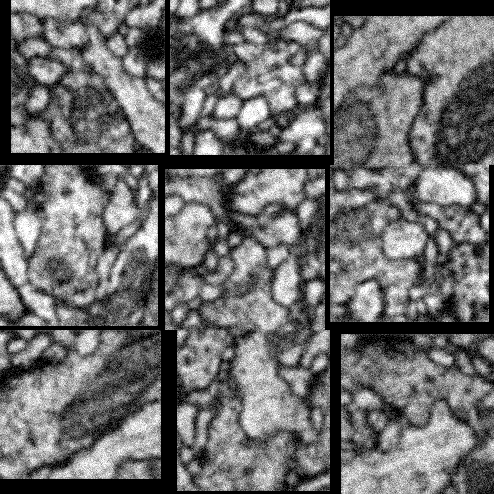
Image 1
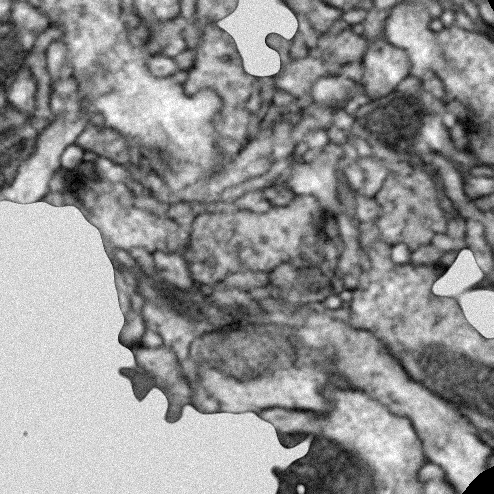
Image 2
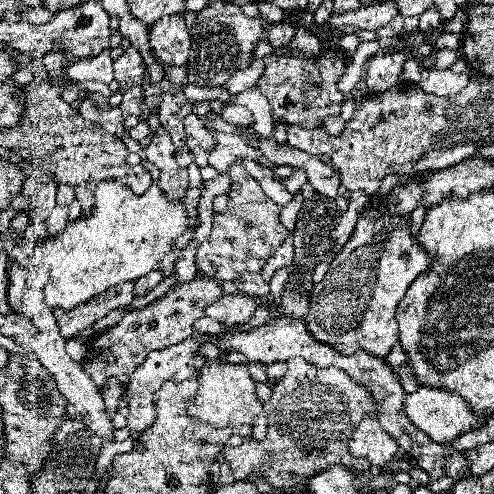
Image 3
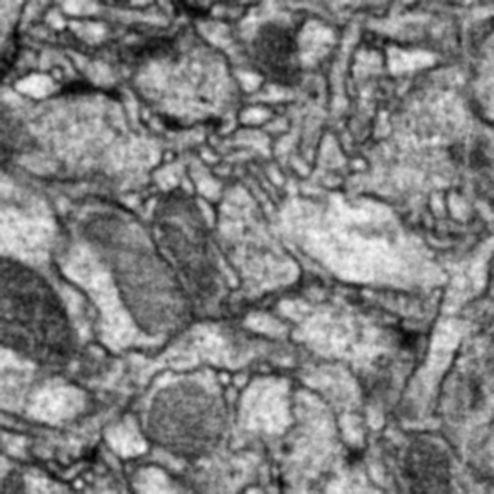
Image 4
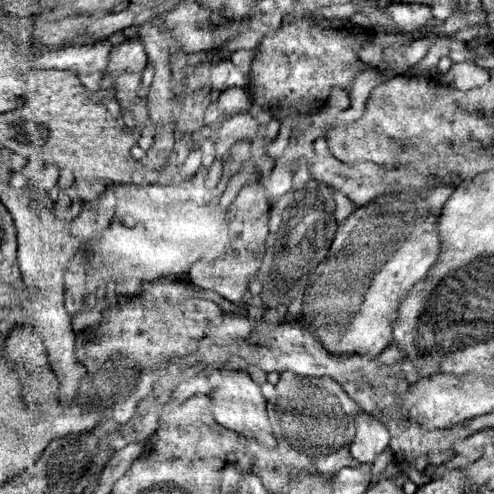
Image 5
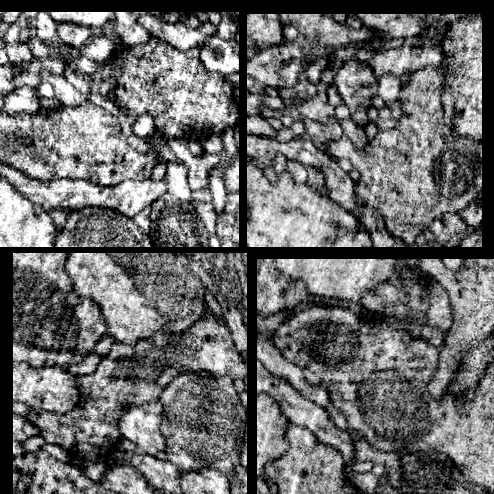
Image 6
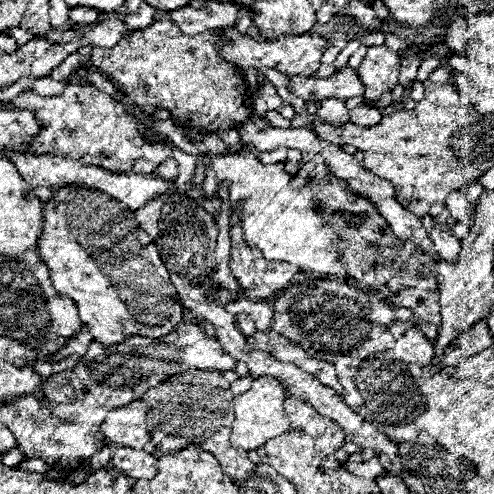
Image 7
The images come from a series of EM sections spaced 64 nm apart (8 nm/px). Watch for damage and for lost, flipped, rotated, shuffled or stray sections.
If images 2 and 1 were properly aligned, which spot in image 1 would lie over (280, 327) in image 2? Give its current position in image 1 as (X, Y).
(338, 91)

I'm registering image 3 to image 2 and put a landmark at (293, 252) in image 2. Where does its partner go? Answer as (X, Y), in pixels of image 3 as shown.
(278, 211)

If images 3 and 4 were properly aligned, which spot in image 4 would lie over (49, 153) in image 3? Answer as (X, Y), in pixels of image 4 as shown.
(456, 156)

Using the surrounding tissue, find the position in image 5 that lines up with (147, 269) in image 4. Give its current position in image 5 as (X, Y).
(338, 272)

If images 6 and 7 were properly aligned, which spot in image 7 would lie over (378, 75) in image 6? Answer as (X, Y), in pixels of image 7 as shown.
(398, 66)

